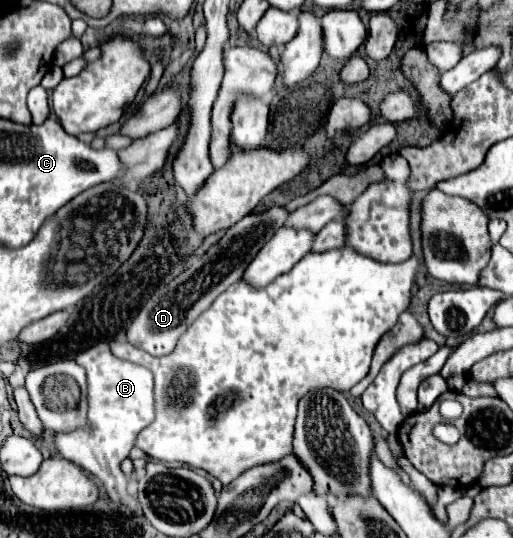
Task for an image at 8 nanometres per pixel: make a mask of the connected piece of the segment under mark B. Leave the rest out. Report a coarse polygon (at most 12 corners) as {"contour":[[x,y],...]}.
{"contour":[[108,344],[76,356],[88,376],[84,428],[54,450],[134,510],[120,470],[154,420],[148,368]]}

